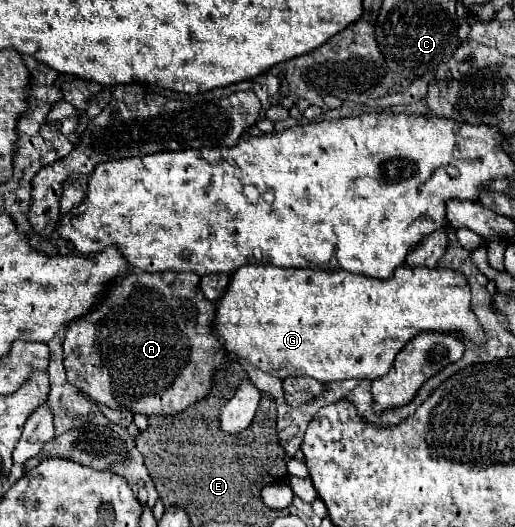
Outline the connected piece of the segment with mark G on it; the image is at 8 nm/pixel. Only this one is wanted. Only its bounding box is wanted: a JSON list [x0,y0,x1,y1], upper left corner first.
[214,266,482,382]

